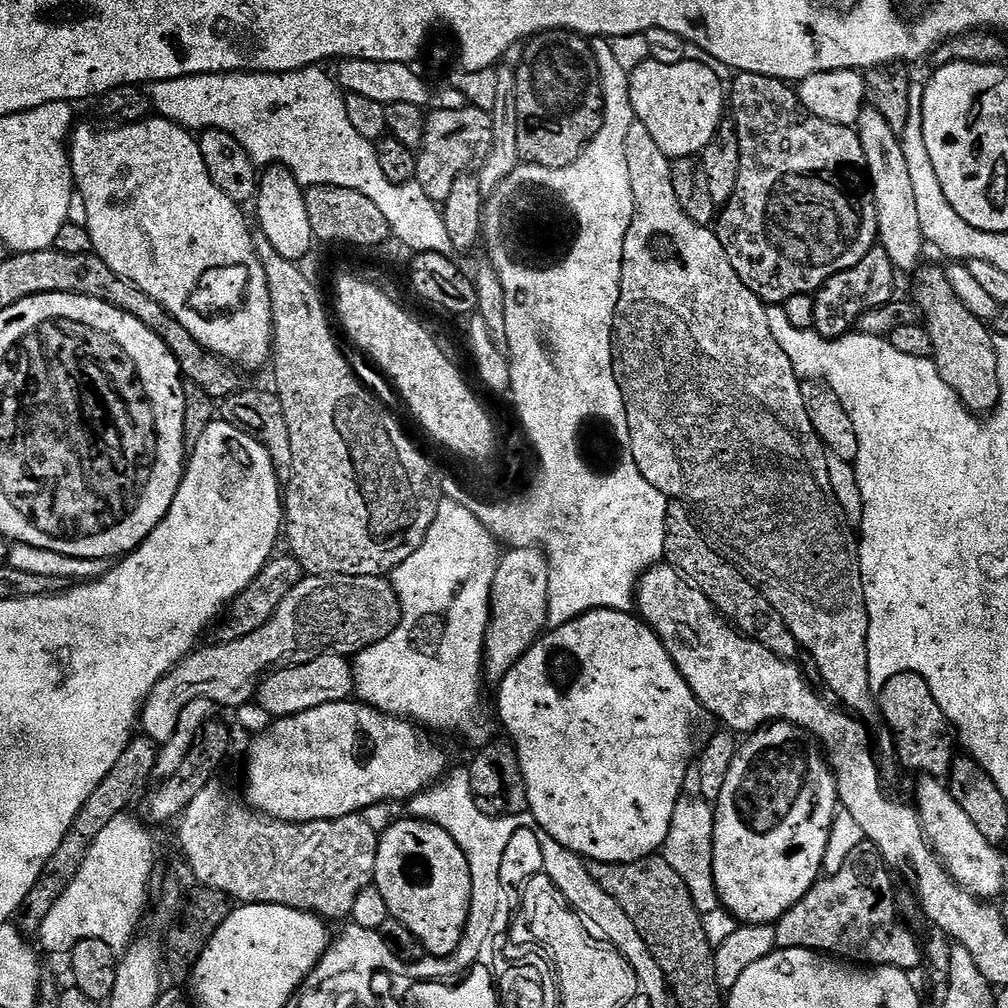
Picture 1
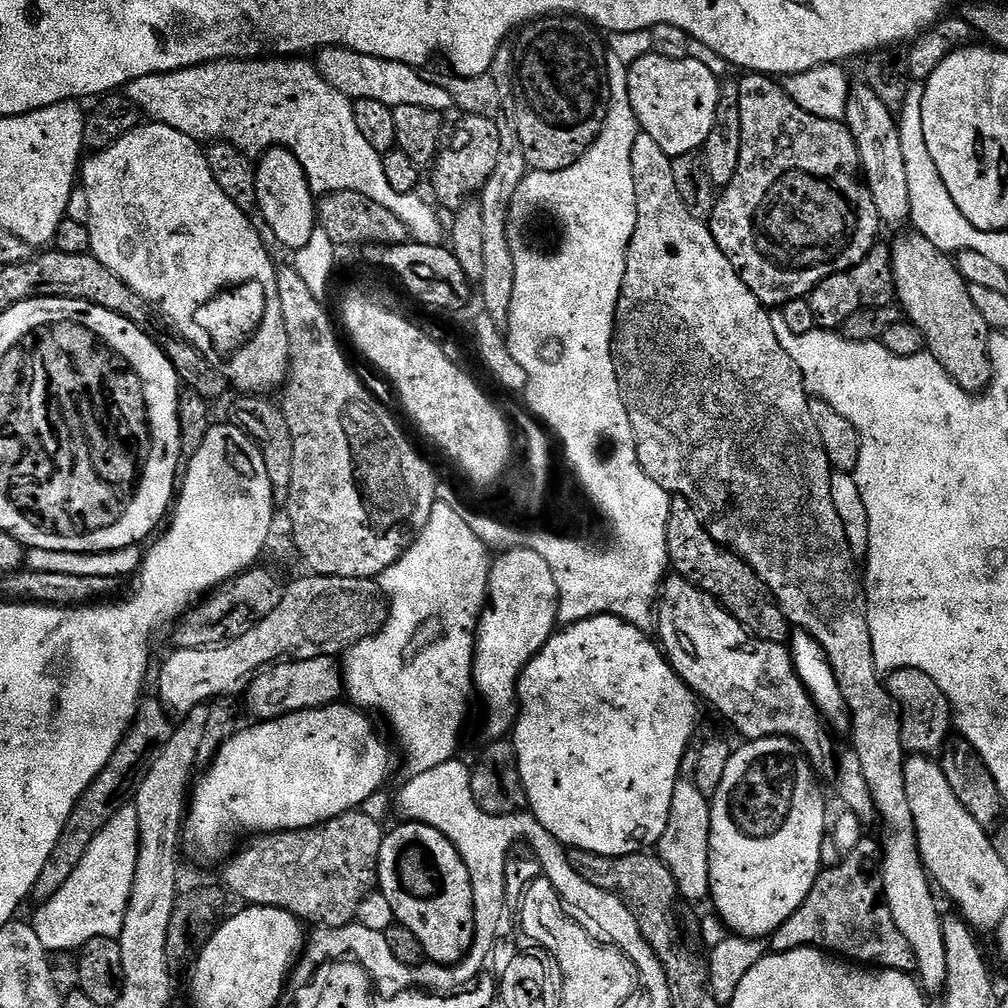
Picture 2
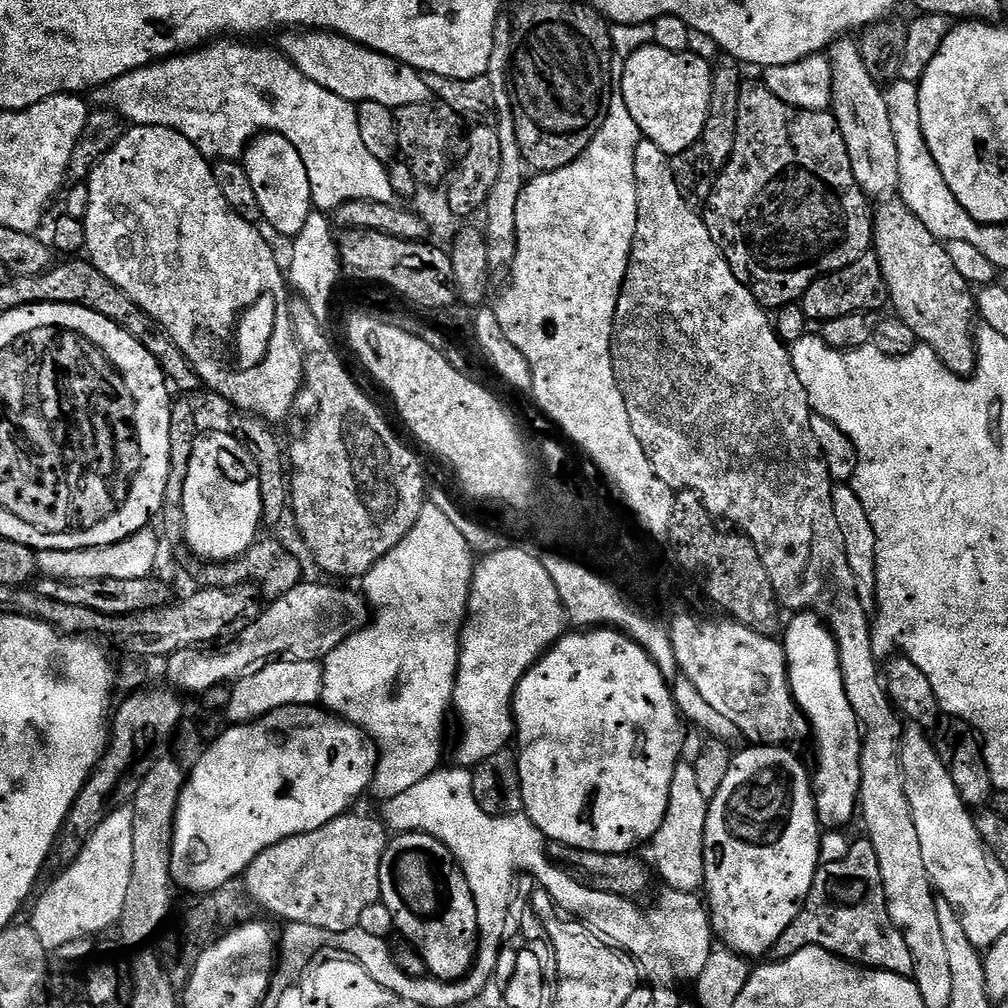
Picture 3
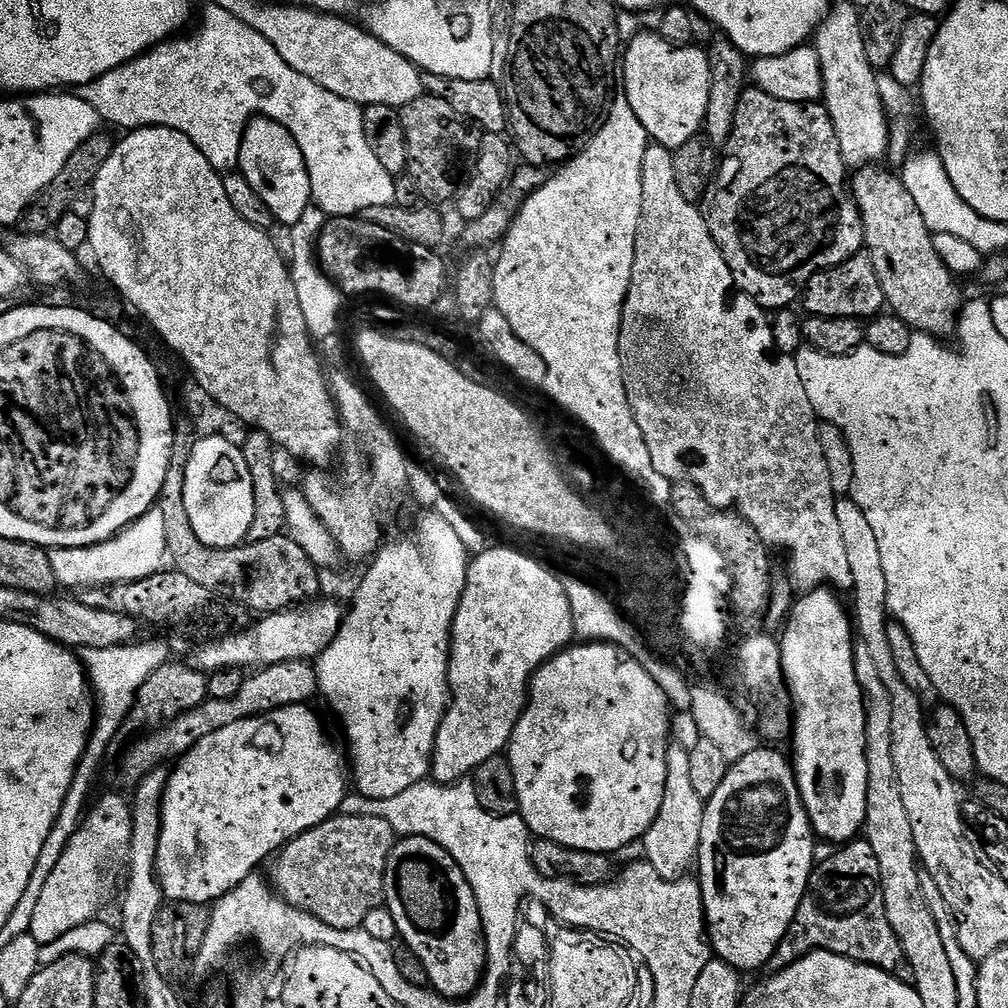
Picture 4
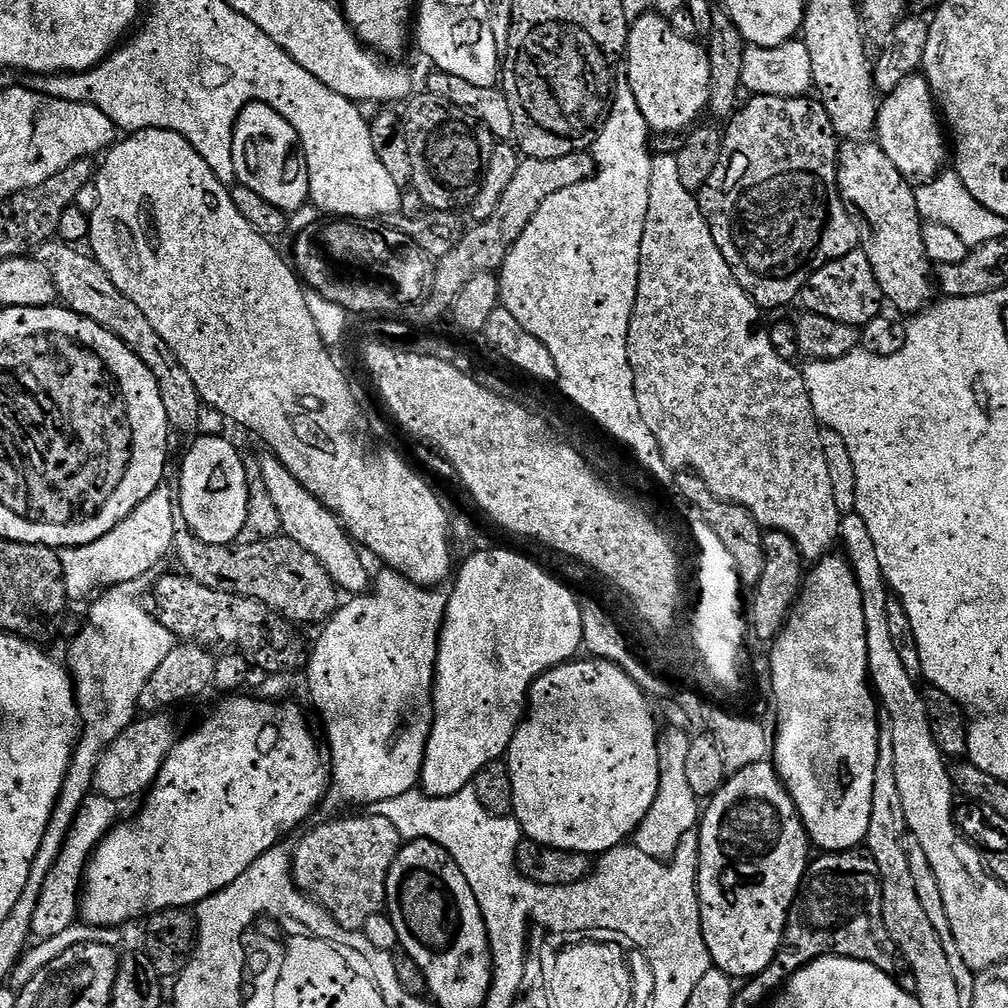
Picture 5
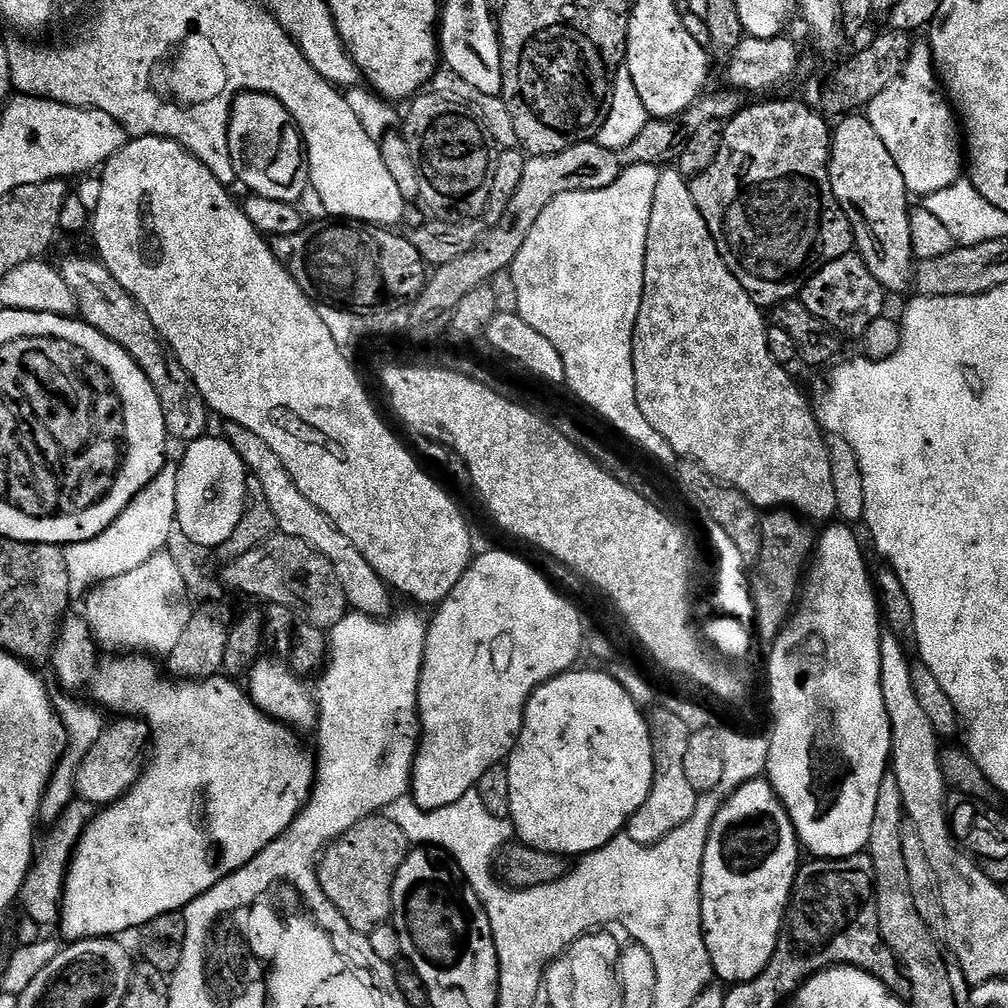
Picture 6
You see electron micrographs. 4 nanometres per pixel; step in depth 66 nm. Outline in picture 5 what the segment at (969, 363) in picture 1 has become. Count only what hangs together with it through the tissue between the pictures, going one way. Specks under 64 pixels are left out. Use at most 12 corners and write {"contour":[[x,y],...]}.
{"contour":[[871,139],[839,149],[836,185],[885,301],[934,296],[913,185]]}

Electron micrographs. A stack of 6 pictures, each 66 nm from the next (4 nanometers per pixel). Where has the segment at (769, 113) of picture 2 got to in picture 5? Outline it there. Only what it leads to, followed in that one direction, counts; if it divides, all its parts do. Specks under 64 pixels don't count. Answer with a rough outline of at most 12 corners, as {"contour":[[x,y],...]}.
{"contour":[[752,96],[698,199],[756,307],[857,251],[819,99]]}

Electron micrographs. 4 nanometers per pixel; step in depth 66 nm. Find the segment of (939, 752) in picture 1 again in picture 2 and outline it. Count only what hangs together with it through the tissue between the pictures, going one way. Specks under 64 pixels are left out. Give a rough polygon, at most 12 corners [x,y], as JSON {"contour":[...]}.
{"contour":[[889,672],[905,753],[927,757],[950,739],[954,717],[930,674]]}

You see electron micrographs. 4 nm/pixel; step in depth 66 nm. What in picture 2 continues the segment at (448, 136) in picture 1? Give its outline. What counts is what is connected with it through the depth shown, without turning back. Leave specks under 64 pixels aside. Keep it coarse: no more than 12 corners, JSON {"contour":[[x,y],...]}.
{"contour":[[461,115],[430,168],[435,203],[455,210],[498,164],[496,121]]}

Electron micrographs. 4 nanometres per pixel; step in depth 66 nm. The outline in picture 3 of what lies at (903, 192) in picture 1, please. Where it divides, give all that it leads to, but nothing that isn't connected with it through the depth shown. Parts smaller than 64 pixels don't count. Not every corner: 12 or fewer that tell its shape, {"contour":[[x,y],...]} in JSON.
{"contour":[[860,45],[827,49],[832,106],[864,195],[897,195],[898,145]]}

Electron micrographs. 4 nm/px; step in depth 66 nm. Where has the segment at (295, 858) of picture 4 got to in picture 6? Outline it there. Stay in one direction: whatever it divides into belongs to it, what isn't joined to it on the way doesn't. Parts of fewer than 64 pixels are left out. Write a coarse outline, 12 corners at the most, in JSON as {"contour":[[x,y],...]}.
{"contour":[[387,814],[337,836],[318,861],[354,932],[392,918],[410,845]]}

